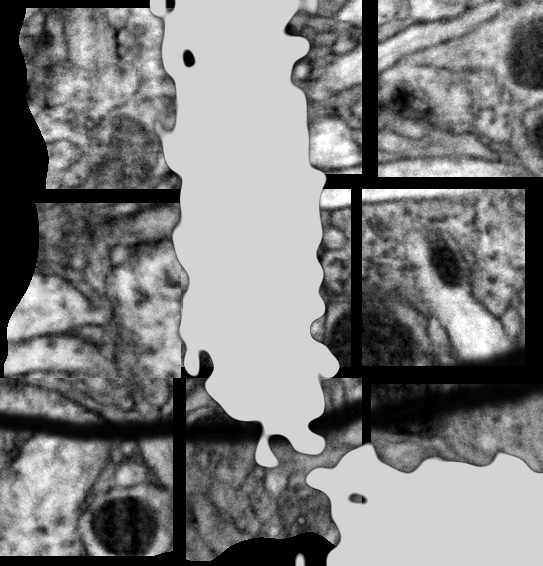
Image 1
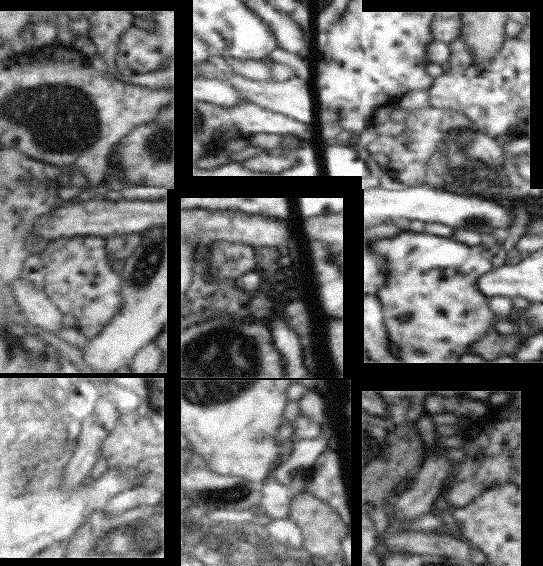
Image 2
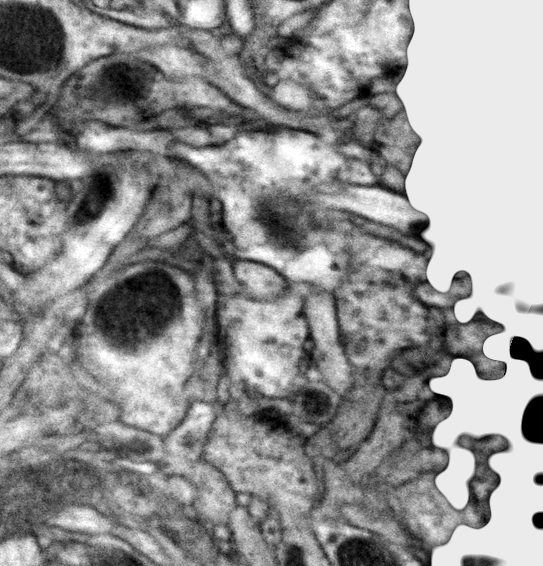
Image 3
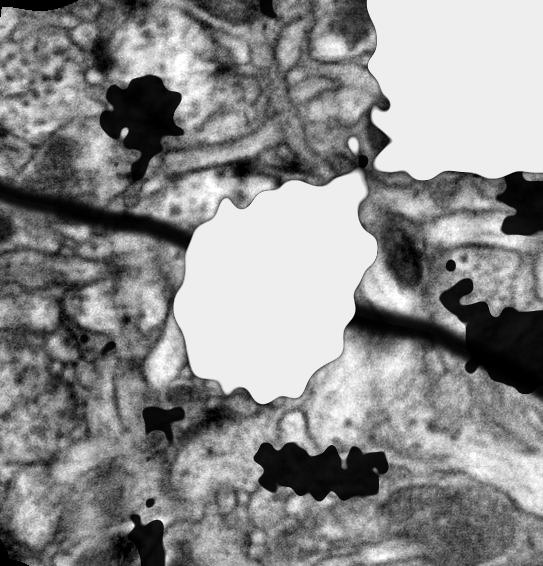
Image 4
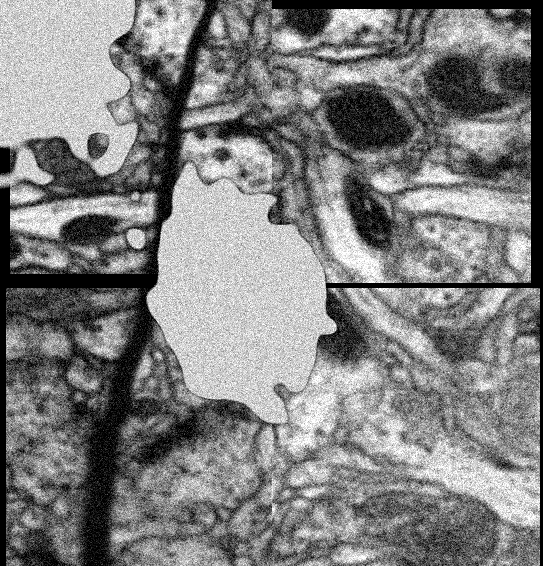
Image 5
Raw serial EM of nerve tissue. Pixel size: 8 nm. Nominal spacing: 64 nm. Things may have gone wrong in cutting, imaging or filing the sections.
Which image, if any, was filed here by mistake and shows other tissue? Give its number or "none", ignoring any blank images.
none

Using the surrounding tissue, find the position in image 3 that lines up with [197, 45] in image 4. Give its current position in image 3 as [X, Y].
[333, 21]

